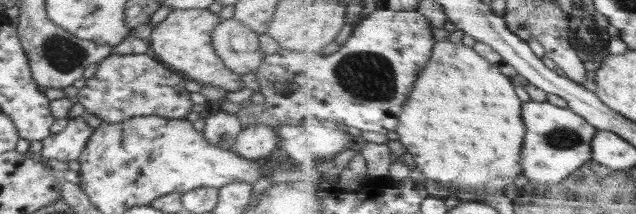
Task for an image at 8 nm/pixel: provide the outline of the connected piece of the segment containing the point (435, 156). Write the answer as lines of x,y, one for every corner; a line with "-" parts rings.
448,39
436,46
431,63
421,73
415,91
405,105
404,113
401,113
401,123
396,132
413,155
414,165
423,171
426,178
436,180
453,191
455,187
463,187
473,191
485,189
487,195
505,195
505,191
523,175
521,153
528,133
524,105
504,69
481,56
474,47

